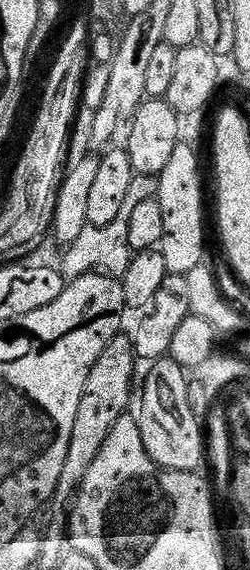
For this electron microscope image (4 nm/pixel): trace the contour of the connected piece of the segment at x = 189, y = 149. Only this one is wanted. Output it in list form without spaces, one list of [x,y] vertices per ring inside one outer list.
[[[181,145],[174,149],[166,169],[158,176],[160,180],[160,194],[158,196],[162,205],[162,217],[166,221],[164,236],[158,250],[162,257],[166,257],[166,269],[169,276],[187,277],[194,268],[201,266],[204,259],[204,183],[200,180],[200,159],[196,156],[197,148],[192,145]]]

